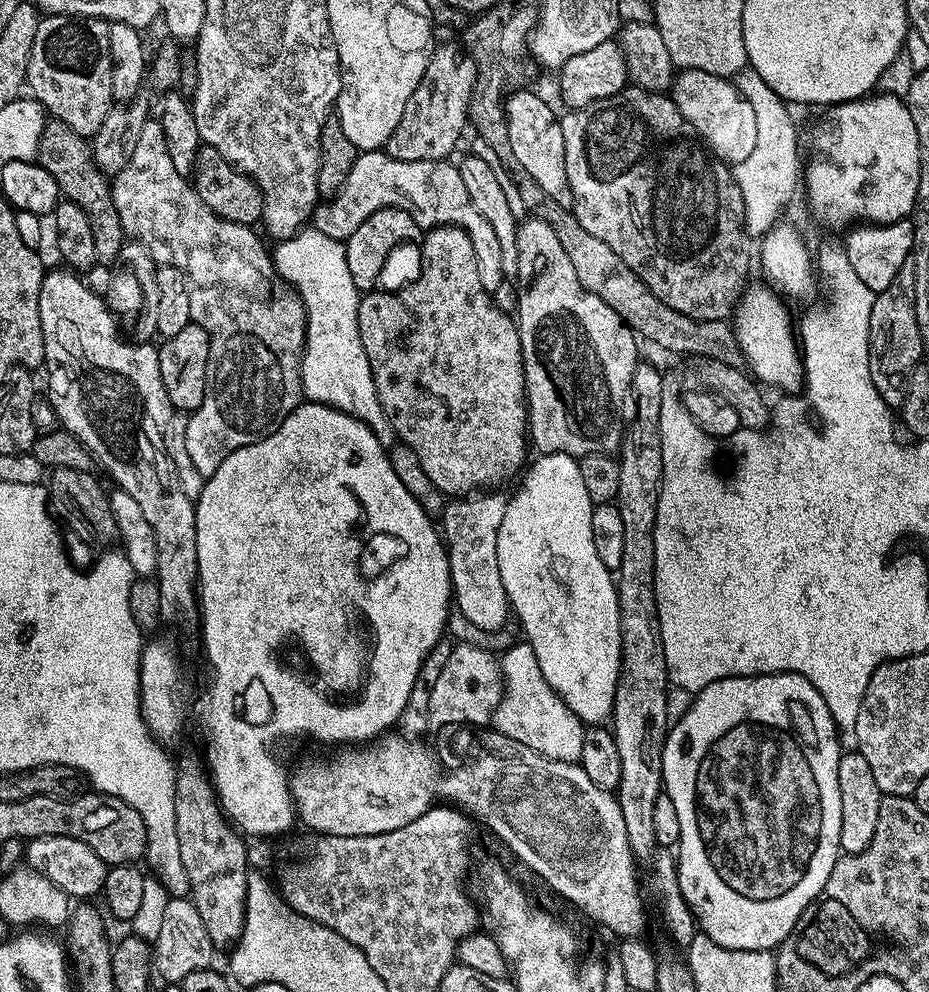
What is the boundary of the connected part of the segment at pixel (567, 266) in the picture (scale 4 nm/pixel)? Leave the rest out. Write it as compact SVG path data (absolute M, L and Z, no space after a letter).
M521 219L516 230L514 259L516 259L516 276L520 279L520 301L516 304L514 316L518 321L520 345L522 346L522 356L524 358L524 386L528 401L528 434L531 447L540 454L561 452L567 456L577 458L586 454L594 454L595 452L615 453L619 449L626 431L624 412L631 413L634 408L632 379L638 363L638 357L636 357L637 333L633 332L624 323L624 319L615 310L610 306L606 306L606 302L602 302L602 298L598 298L598 294L590 294L590 290L586 290L582 286L582 282L578 282L578 274L574 274L574 265L570 262L570 258L566 258L566 250L562 250L562 242L558 242L558 234L554 234L552 227L545 220L527 219Z

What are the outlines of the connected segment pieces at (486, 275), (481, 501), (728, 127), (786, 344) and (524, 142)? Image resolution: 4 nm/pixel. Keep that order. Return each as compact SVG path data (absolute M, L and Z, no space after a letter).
M387 151L360 152L356 157L354 166L346 178L343 186L336 191L335 196L317 203L316 211L310 217L311 227L316 228L322 234L335 240L346 241L362 222L370 214L374 214L379 208L401 208L409 212L418 222L422 230L438 228L441 224L453 224L455 228L463 228L467 232L470 242L474 242L474 254L478 258L478 274L482 278L482 286L489 294L495 293L495 288L504 280L505 253L500 250L500 239L494 232L494 226L478 214L478 206L470 198L466 190L466 182L462 182L462 174L459 167L451 159L447 160L423 160L422 162L406 162L388 155Z
M477 490L449 499L442 513L442 536L448 550L448 565L452 579L452 594L454 606L470 623L481 628L487 634L492 634L495 628L500 628L510 620L510 605L506 586L502 586L502 570L498 570L498 526L502 526L502 514L506 514L508 496L500 490Z
M686 68L675 73L670 95L686 122L694 126L700 139L716 157L729 166L746 162L746 157L754 150L754 142L758 142L758 122L754 122L754 109L750 102L742 98L731 79L706 74L706 70Z
M763 283L755 284L744 289L734 313L734 327L744 355L744 364L761 385L773 384L784 392L796 392L799 388L801 391L806 380L806 364L802 359L802 352L796 349L792 316L783 304L785 301L771 287Z
M516 92L504 101L504 117L508 119L508 141L518 158L518 166L558 202L558 206L571 209L572 191L566 178L566 142L562 142L560 116L536 92Z

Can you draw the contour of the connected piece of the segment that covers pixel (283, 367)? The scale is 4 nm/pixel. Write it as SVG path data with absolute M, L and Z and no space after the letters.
M150 118L144 123L134 155L121 172L111 177L110 183L125 233L146 246L157 265L174 266L184 272L190 285L192 323L202 326L210 338L206 394L202 406L187 417L186 426L186 454L190 454L198 474L210 477L234 450L269 436L302 403L300 358L304 354L304 335L308 329L304 303L296 289L277 274L272 252L264 249L257 229L214 214L214 210L198 198L189 177L178 174L170 159L170 150L166 150L166 134L162 134L159 119Z

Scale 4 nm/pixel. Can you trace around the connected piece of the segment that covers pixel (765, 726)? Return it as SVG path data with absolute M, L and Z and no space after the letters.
M779 672L773 676L726 678L695 693L693 700L696 701L685 710L684 717L669 727L662 750L662 788L670 802L674 802L674 810L678 810L678 823L682 826L678 855L675 857L680 883L679 897L688 904L699 931L718 942L718 946L726 946L730 950L775 950L788 937L790 930L794 930L806 906L810 906L810 902L819 894L822 886L826 886L830 870L834 870L836 861L842 855L842 794L838 794L838 762L842 755L842 740L822 694L818 694L818 690L810 686L805 676L793 672Z

